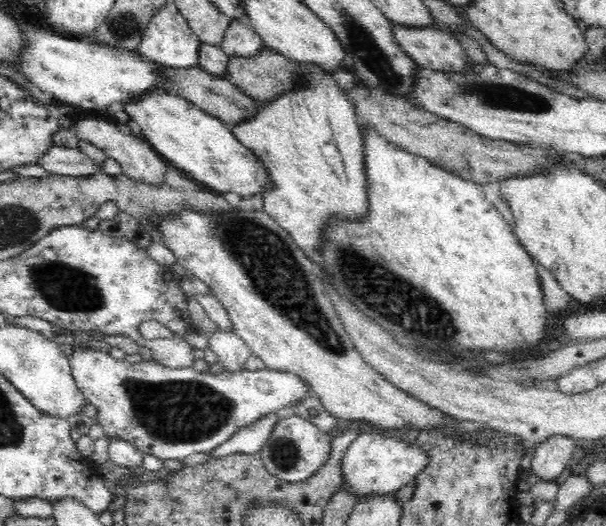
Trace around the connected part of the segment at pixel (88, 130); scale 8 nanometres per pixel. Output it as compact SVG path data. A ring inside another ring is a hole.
M94 115L81 116L78 120L72 121L70 130L75 133L79 140L93 143L103 150L107 157L117 161L123 174L128 175L131 179L154 186L165 184L167 165L165 165L164 159L152 149L152 146L136 130L131 134L122 133L115 123L98 119Z

